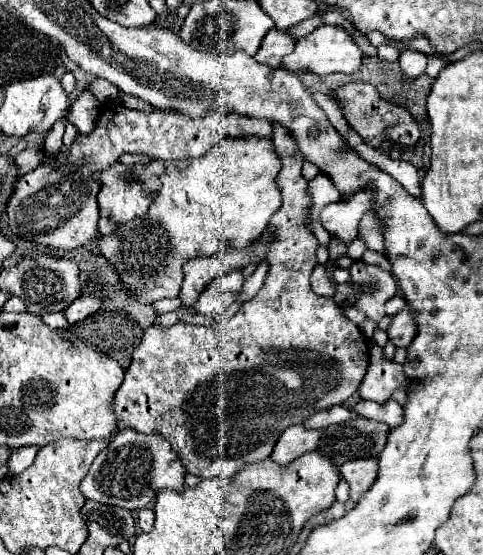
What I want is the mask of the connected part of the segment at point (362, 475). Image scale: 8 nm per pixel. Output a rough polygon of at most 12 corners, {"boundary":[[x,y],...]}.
{"boundary":[[377,458],[351,460],[341,474],[357,502],[377,478]]}

